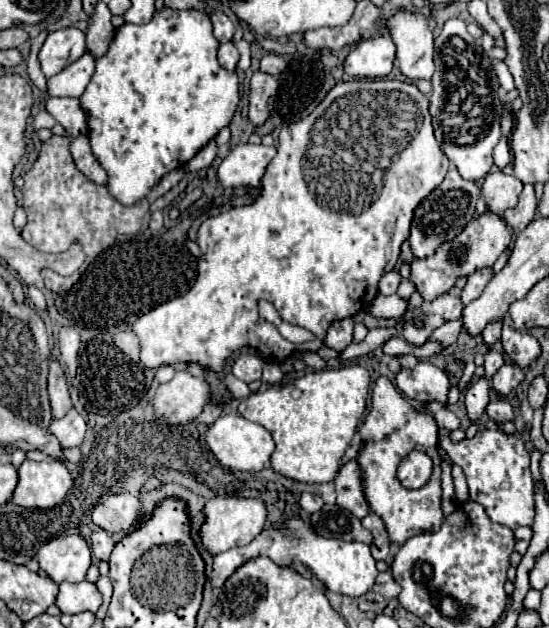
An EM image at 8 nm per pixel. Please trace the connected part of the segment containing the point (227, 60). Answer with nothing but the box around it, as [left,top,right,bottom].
[217,41,239,71]

